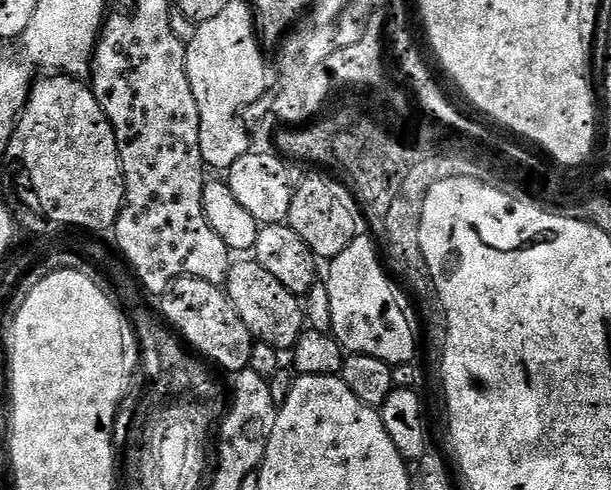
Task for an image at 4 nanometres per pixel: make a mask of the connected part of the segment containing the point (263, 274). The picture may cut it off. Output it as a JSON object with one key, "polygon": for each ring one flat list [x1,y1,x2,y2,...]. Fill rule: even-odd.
{"polygon":[[242,258,231,263,230,272,226,275,224,291,236,306,236,314,248,326,259,344,267,344,277,350,290,350,300,334,304,331,304,304,299,297,292,295,284,286,280,286,277,278,272,278,264,266,260,266,253,258]]}

